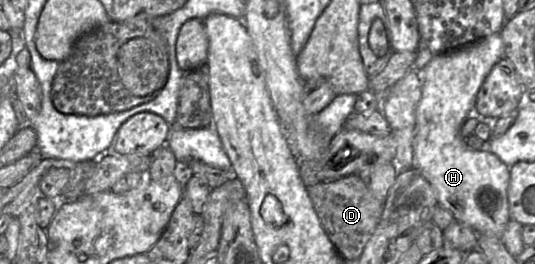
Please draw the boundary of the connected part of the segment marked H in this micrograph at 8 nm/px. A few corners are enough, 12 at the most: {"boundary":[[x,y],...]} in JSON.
{"boundary":[[500,33],[421,71],[413,168],[477,234],[510,222],[510,167],[460,128]]}

